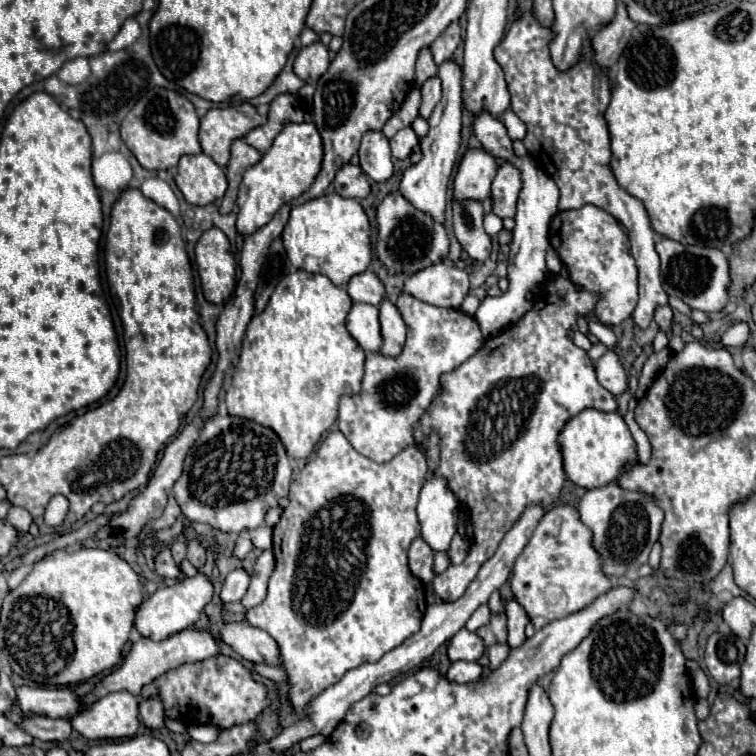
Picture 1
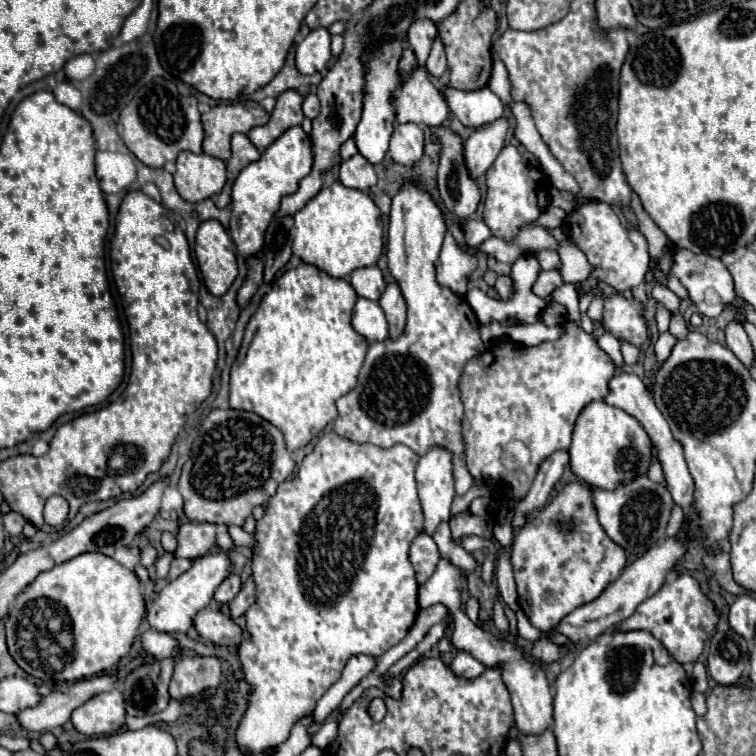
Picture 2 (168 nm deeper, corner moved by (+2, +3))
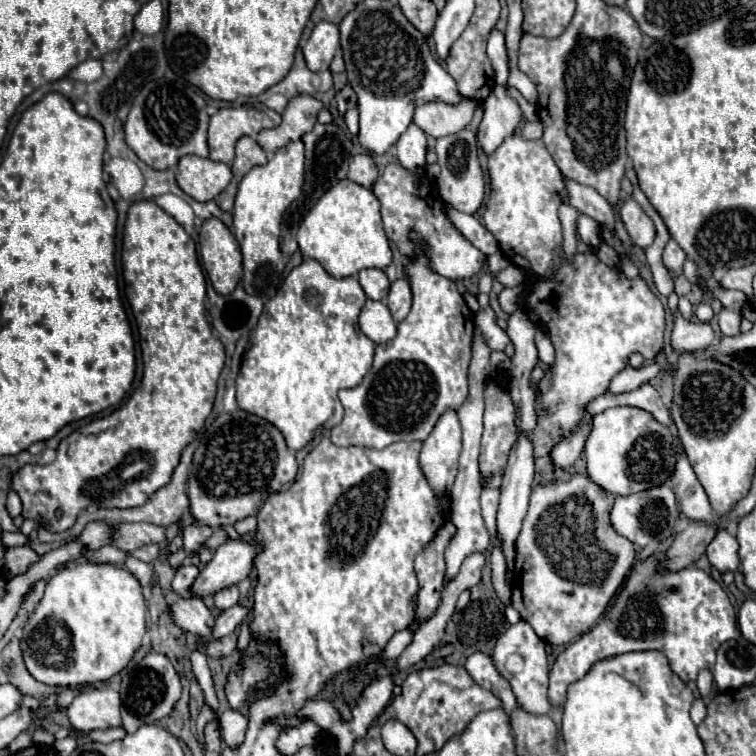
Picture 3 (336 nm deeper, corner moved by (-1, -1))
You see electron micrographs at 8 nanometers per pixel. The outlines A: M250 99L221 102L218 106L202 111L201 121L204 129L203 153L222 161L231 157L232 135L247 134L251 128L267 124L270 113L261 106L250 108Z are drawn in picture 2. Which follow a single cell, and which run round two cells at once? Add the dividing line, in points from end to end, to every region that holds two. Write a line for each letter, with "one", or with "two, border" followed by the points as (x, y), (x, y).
A: one

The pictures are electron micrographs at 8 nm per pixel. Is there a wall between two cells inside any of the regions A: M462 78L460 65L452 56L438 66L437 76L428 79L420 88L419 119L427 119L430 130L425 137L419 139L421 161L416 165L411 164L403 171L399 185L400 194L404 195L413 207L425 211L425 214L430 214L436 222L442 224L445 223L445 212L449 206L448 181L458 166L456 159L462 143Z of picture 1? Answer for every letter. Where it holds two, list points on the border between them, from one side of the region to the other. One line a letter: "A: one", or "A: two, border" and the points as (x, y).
A: two, border (437, 75), (441, 86), (441, 96), (427, 120)

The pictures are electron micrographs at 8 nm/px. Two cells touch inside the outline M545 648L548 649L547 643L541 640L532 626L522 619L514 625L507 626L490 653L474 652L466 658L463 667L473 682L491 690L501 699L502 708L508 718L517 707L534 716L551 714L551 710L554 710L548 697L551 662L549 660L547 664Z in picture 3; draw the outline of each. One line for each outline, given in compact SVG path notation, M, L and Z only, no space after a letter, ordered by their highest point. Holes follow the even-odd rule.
M522 619L514 625L507 626L506 631L498 637L490 651L491 659L493 659L499 674L511 686L518 707L534 716L551 714L551 710L554 710L548 697L551 662L549 660L547 664L545 648L548 649L547 643L541 640L533 631L532 626Z
M474 652L466 658L463 667L473 682L482 688L491 690L497 698L501 699L502 708L510 718L512 712L517 710L518 704L509 682L499 674L490 653Z

